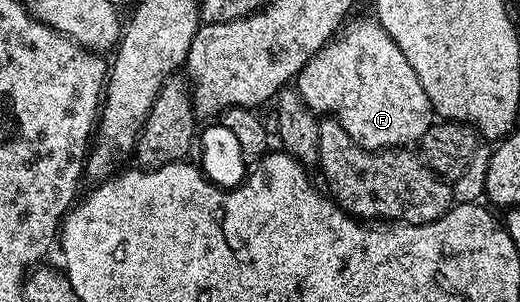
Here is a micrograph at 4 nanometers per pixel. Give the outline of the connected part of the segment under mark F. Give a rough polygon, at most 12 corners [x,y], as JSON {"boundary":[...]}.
{"boundary":[[351,20],[297,93],[360,148],[409,146],[435,122],[403,50]]}

